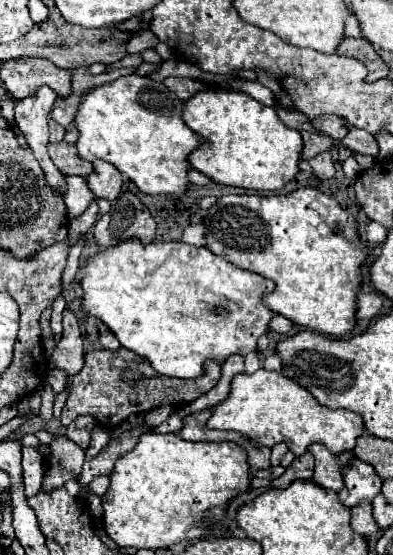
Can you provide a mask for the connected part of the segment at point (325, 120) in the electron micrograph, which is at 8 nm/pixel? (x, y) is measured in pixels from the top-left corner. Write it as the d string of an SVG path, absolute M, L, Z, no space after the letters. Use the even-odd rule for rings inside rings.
M318 115L310 123L314 125L314 129L330 135L332 139L342 139L348 133L348 129L342 125L342 119L338 115Z

